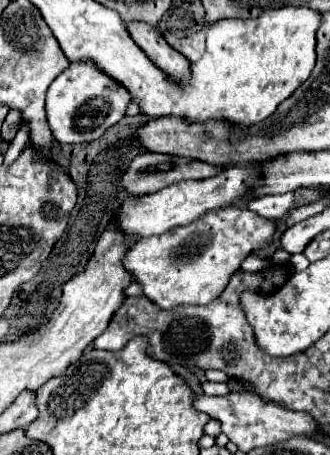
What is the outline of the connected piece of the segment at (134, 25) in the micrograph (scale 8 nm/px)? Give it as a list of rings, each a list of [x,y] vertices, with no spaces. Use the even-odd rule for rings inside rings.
[[[125,21],[125,27],[133,41],[147,53],[147,57],[161,67],[171,79],[179,83],[187,83],[189,79],[189,61],[175,51],[157,27],[149,27],[149,23],[141,21]]]

